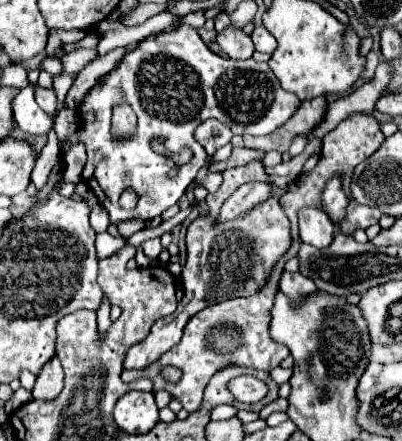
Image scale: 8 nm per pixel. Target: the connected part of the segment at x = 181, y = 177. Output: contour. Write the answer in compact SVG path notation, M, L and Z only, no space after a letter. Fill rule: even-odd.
M180 26L144 38L136 50L128 52L126 58L102 78L100 84L94 84L84 94L80 102L80 126L66 142L62 142L62 154L78 142L86 146L88 162L82 178L92 186L100 204L108 210L112 224L128 218L150 220L176 204L194 182L198 170L206 164L206 150L194 140L194 130L200 122L216 118L222 124L228 124L234 134L262 136L280 128L298 110L298 104L300 100L294 94L282 90L266 62L256 62L254 58L222 58L202 42L194 28ZM120 96L128 100L138 118L136 132L130 138L116 138L110 132L112 106ZM154 138L162 140L170 152L190 148L194 154L174 180L166 176L170 168L174 168L174 162L152 150L150 142ZM126 186L132 186L140 194L134 210L124 210L118 204Z

